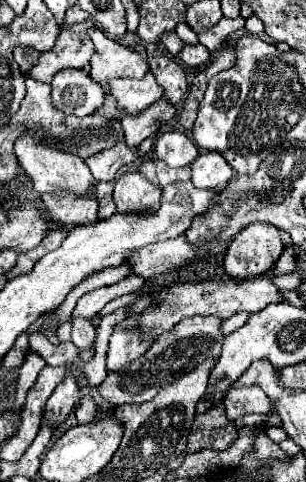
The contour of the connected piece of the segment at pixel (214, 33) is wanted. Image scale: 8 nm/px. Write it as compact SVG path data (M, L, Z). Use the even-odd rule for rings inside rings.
M223 17L217 25L213 25L211 29L207 29L207 31L203 31L203 33L197 33L197 37L199 37L199 43L201 45L205 45L209 51L215 51L215 49L219 49L225 41L227 41L227 37L233 33L233 31L237 31L237 29L241 29L245 25L245 19L243 17L235 17L235 19L227 19L227 17Z

